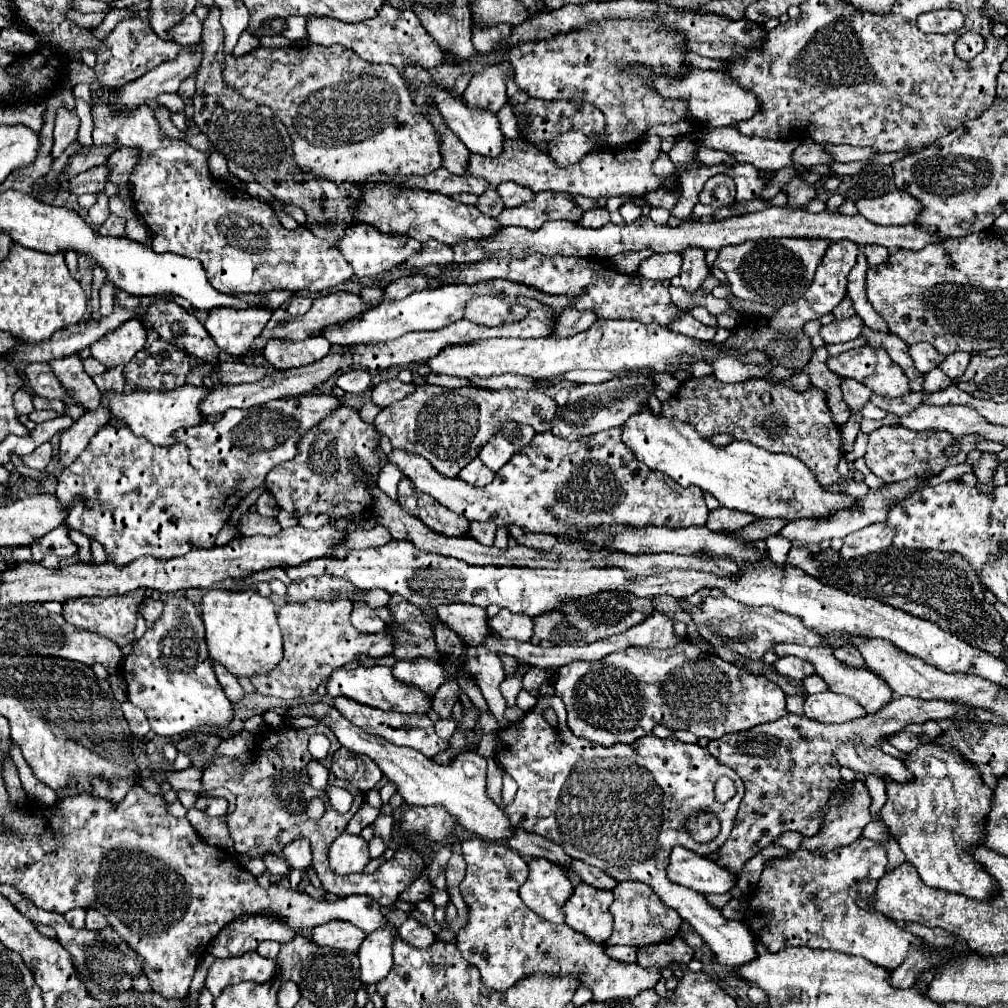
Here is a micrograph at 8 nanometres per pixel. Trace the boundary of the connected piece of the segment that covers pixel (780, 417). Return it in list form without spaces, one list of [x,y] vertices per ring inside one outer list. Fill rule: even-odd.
[[[709,374],[703,378],[687,380],[687,384],[681,384],[677,388],[677,392],[667,402],[661,402],[661,406],[663,406],[661,408],[663,416],[671,416],[677,420],[691,422],[703,438],[711,438],[715,434],[725,432],[725,434],[735,436],[735,440],[747,440],[747,442],[761,446],[765,450],[783,452],[783,454],[791,454],[791,456],[799,458],[815,474],[815,478],[821,486],[831,486],[839,480],[837,464],[839,464],[839,458],[843,454],[841,434],[839,434],[837,426],[833,424],[833,416],[831,416],[831,410],[827,406],[827,394],[815,386],[807,392],[793,392],[793,390],[783,388],[783,386],[771,386],[767,380],[745,380],[739,384],[723,384],[713,374]],[[763,392],[771,392],[769,404],[765,404],[761,400]]]

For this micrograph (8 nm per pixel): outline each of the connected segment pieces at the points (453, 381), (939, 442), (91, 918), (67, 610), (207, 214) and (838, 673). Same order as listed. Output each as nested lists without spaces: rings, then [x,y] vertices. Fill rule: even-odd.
[[[432,373],[425,376],[425,382],[429,382],[430,385],[438,385],[453,389],[469,386],[468,379],[446,375],[435,375]]]
[[[900,424],[883,425],[869,434],[864,459],[869,470],[875,476],[879,476],[883,482],[889,484],[889,482],[899,482],[899,480],[905,480],[905,478],[911,478],[911,476],[917,476],[917,474],[929,474],[929,472],[937,474],[951,464],[961,464],[961,462],[965,462],[967,454],[975,448],[977,440],[979,440],[977,436],[955,438],[955,436],[951,436],[947,432],[939,432],[939,430],[915,432],[915,430],[903,428]],[[955,442],[961,446],[961,450],[959,450],[957,456],[947,458],[945,450]]]
[[[87,910],[87,918],[85,918],[85,928],[87,930],[103,930],[105,926],[107,926],[107,920],[101,912]]]
[[[137,588],[135,592],[127,596],[111,596],[111,598],[77,598],[71,602],[63,602],[63,618],[83,630],[97,632],[113,642],[117,642],[121,648],[127,646],[133,640],[133,630],[135,630],[135,620],[137,620],[137,606],[139,600],[145,598],[145,590]]]
[[[93,98],[91,116],[97,146],[117,144],[141,150],[141,162],[135,166],[129,184],[133,188],[135,210],[151,232],[153,250],[197,258],[217,292],[267,292],[283,288],[321,292],[353,276],[351,264],[343,260],[343,254],[335,246],[317,238],[307,228],[283,228],[267,202],[215,180],[207,166],[207,152],[195,150],[185,140],[161,138],[159,124],[149,106],[143,104],[135,112],[111,116],[111,108]]]
[[[777,644],[777,646],[773,646],[773,652],[775,652],[779,658],[789,656],[789,654],[795,654],[795,656],[799,656],[799,658],[805,658],[807,662],[811,662],[811,664],[815,666],[817,674],[829,684],[829,688],[831,688],[833,692],[855,698],[869,714],[879,712],[883,706],[887,706],[887,704],[893,700],[891,688],[889,688],[879,676],[875,676],[875,674],[869,672],[867,668],[865,668],[865,670],[855,670],[855,668],[845,668],[845,666],[841,666],[839,660],[835,660],[831,648],[825,648],[825,646],[809,648],[809,646],[797,646],[797,644]]]

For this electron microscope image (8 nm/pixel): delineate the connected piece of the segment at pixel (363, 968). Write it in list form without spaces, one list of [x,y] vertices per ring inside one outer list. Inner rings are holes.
[[[379,928],[363,940],[359,956],[359,978],[363,984],[377,984],[393,966],[393,932],[391,928]]]

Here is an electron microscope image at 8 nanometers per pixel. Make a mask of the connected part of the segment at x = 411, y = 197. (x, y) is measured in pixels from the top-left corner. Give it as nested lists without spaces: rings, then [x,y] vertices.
[[[367,184],[363,192],[365,192],[365,200],[357,212],[359,222],[373,224],[381,232],[407,234],[419,242],[439,240],[449,246],[455,246],[467,240],[491,238],[501,228],[501,224],[495,218],[481,214],[477,206],[459,204],[443,194],[405,190],[405,188],[395,188],[391,184]]]

